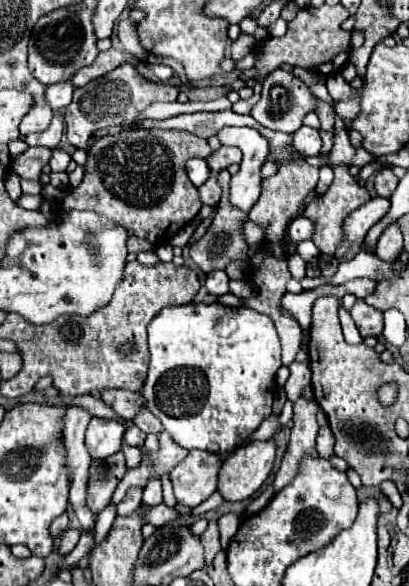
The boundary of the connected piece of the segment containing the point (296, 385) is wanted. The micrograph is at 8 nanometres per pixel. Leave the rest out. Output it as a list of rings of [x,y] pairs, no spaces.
[[[294,361],[288,369],[290,369],[290,379],[286,383],[286,395],[288,395],[290,401],[296,401],[300,397],[302,387],[310,385],[312,373],[310,373],[308,363],[298,363],[298,361]]]

